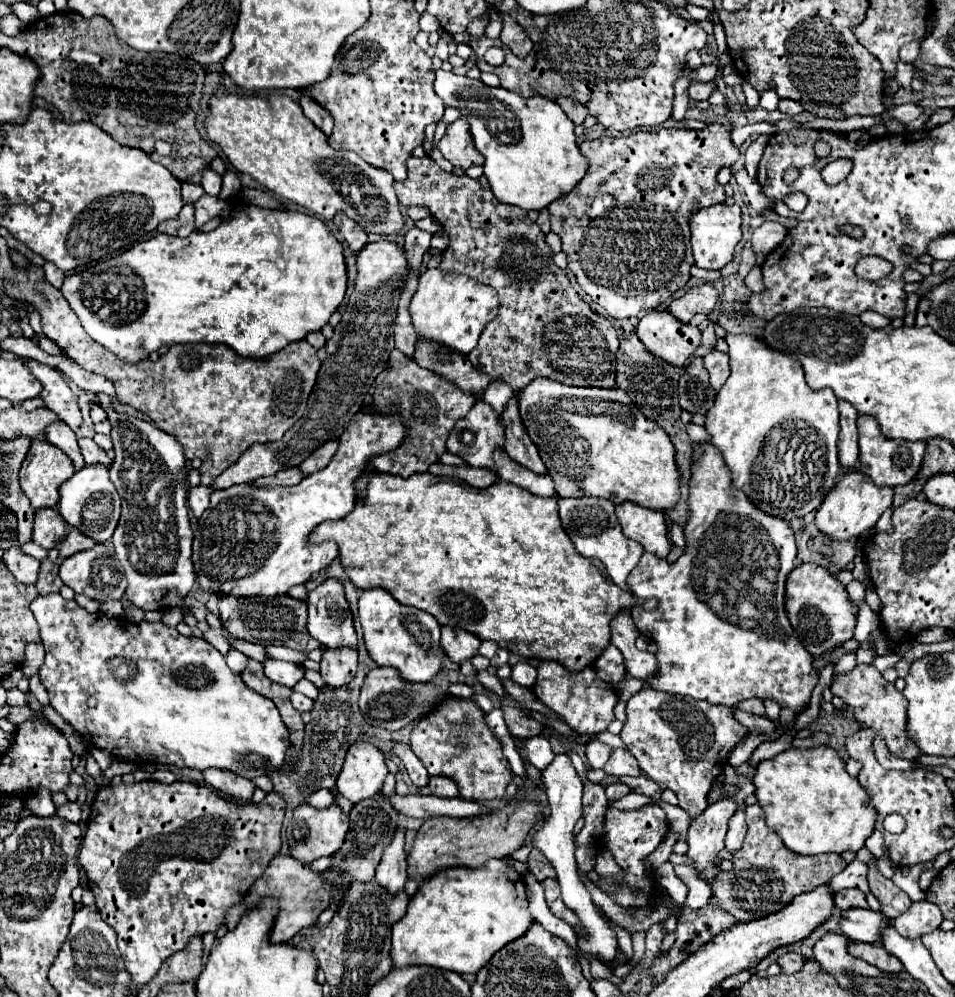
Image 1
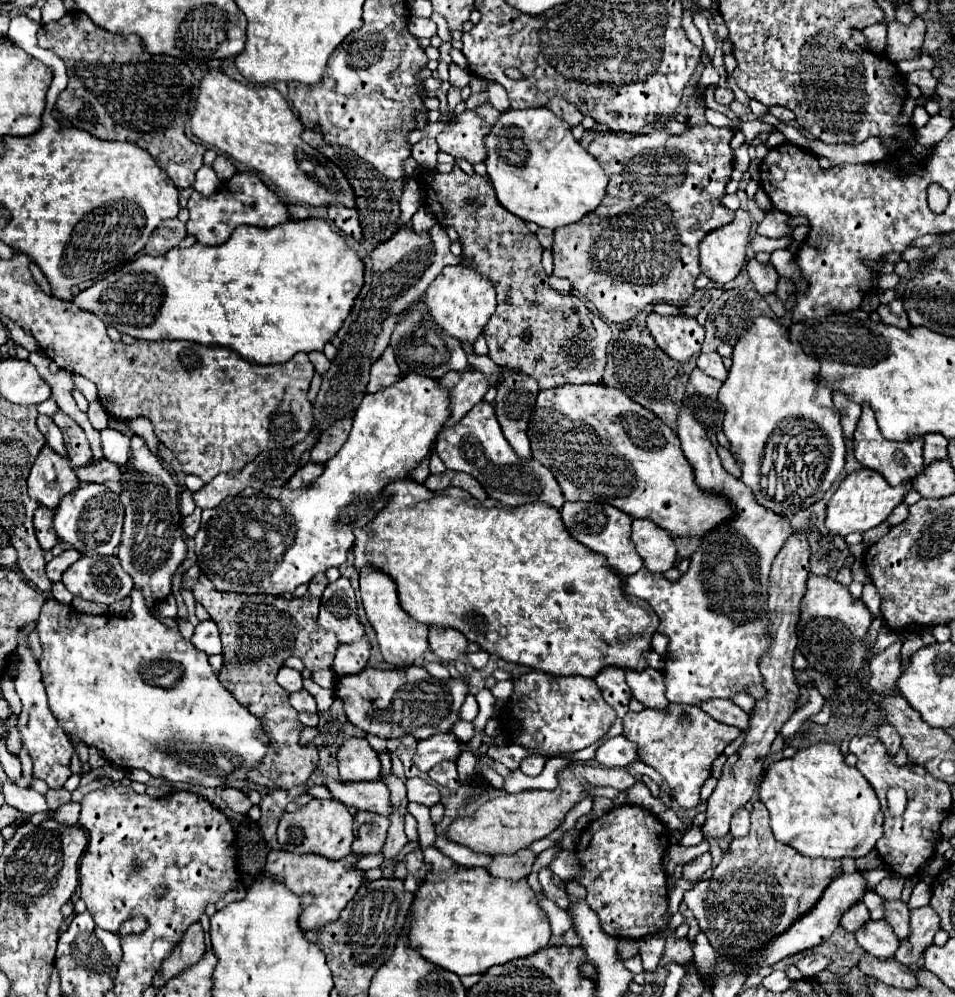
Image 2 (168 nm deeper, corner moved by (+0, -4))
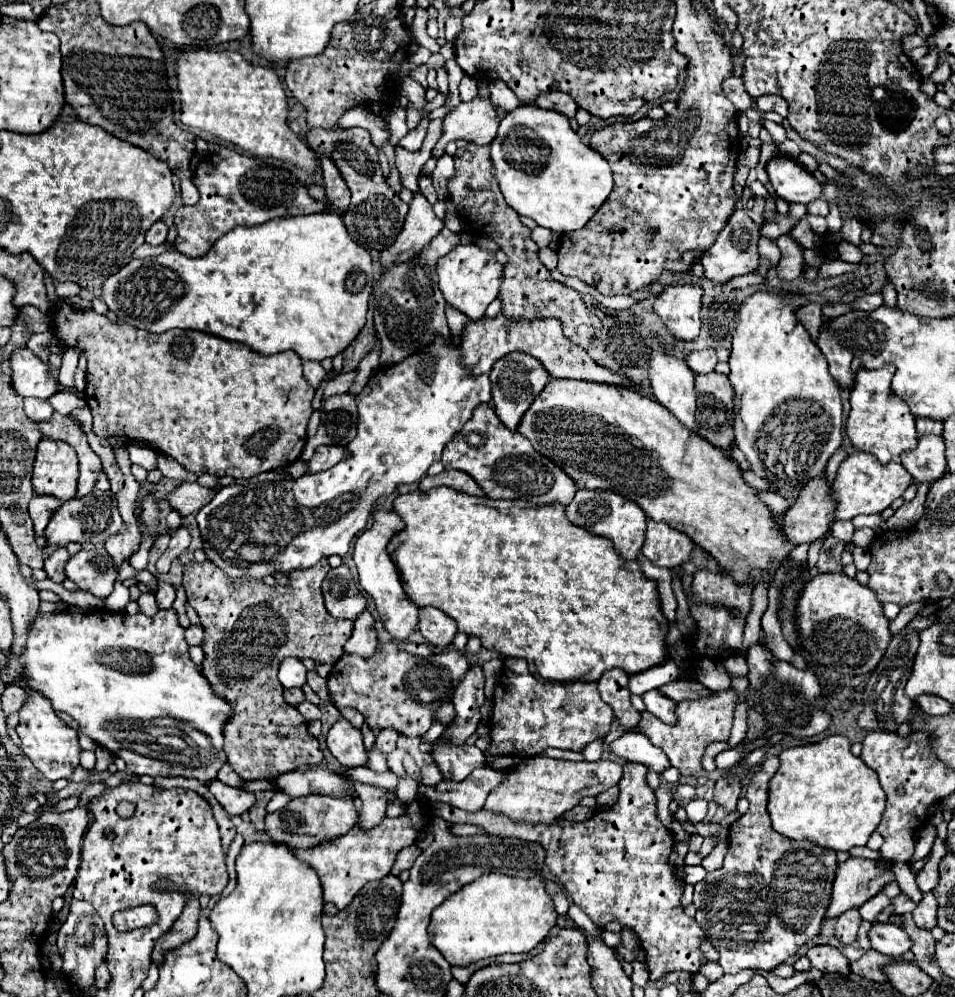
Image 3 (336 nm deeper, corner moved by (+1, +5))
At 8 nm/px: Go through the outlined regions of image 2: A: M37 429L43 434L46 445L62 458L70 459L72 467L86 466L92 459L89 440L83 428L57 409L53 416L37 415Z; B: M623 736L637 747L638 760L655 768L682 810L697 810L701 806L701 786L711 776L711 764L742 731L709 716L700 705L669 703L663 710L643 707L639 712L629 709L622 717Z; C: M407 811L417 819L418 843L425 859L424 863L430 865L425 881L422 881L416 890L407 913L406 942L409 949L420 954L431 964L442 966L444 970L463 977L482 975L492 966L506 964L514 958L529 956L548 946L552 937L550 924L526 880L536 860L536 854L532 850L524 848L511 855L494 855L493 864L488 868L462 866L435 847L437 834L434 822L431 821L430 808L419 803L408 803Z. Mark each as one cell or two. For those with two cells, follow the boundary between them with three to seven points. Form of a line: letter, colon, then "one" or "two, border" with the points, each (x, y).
A: two, border (51, 417), (63, 434), (65, 450), (69, 458)
B: one
C: two, border (485, 870), (499, 877), (511, 879), (526, 878)

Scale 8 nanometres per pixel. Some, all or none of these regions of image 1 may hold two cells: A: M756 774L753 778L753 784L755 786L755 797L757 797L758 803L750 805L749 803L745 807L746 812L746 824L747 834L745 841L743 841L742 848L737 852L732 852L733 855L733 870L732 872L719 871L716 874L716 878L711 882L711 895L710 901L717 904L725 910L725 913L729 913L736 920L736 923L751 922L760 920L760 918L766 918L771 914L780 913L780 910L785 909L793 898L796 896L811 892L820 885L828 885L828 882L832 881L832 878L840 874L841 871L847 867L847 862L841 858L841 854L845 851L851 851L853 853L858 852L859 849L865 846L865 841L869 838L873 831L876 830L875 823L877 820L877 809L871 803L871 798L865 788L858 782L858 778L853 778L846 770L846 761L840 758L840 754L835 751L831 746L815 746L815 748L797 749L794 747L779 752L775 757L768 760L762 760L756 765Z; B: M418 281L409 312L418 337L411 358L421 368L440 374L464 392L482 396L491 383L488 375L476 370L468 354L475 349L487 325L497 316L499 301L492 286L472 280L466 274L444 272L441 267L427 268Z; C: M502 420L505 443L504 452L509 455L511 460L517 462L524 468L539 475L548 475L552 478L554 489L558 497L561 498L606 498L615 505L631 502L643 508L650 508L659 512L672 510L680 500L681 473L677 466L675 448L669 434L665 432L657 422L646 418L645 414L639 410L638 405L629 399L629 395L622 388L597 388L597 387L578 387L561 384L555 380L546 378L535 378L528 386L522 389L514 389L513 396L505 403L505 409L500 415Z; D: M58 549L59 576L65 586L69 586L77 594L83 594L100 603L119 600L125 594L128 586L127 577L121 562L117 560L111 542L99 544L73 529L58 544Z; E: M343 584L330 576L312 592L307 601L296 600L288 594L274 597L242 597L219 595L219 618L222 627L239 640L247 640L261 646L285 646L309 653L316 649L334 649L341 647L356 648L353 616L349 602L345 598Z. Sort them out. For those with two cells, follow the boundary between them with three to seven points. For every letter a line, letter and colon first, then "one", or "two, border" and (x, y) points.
A: two, border (758, 802), (765, 822), (796, 853), (810, 855), (813, 853), (834, 852), (840, 855)
B: two, border (418, 336), (422, 335), (429, 339), (435, 339), (467, 355)
C: two, border (520, 389), (517, 397), (520, 420), (537, 450), (538, 456), (545, 467), (546, 474)
D: two, border (98, 543), (89, 549), (77, 551), (60, 562)
E: two, border (307, 601), (306, 630), (323, 647)

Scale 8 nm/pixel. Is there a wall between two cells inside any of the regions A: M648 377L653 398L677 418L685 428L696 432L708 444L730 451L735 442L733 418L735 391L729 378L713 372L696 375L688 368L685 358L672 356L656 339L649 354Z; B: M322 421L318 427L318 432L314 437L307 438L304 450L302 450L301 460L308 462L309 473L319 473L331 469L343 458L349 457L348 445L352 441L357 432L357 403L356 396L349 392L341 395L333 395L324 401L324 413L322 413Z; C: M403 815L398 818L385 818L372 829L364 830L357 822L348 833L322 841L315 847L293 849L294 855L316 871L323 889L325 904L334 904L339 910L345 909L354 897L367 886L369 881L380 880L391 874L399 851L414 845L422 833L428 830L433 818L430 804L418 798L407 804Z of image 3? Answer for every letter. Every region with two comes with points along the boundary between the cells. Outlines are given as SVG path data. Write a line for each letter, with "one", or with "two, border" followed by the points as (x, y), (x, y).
A: two, border (697, 376), (694, 379), (696, 391), (695, 431)
B: two, border (344, 446), (321, 445), (313, 452), (308, 462)
C: one

